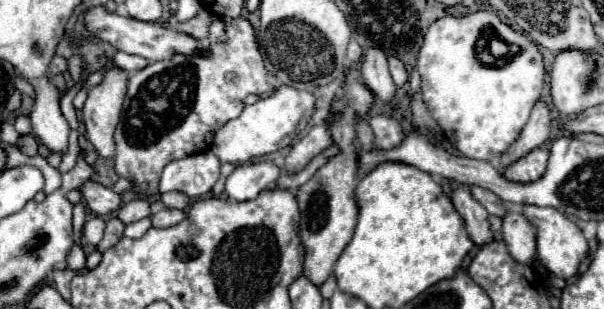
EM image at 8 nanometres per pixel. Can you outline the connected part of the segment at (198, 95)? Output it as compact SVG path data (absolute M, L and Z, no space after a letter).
M238 17L226 23L226 43L208 45L208 55L204 57L186 57L176 55L166 61L156 61L146 65L144 69L132 73L128 77L128 93L122 105L120 123L114 133L116 143L116 155L114 155L114 169L118 177L124 177L132 183L132 189L136 195L152 197L158 191L158 181L162 169L174 161L184 159L194 153L202 153L204 149L210 149L212 139L216 131L230 119L238 117L244 109L244 99L250 93L262 95L278 85L278 79L268 73L264 67L264 59L258 51L252 25L248 19Z

